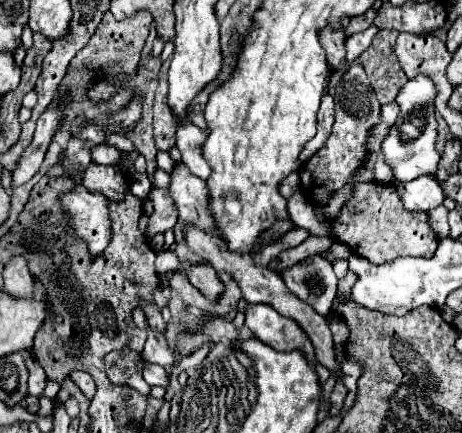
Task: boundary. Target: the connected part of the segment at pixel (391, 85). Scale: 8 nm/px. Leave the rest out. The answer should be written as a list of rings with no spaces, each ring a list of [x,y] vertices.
[[[380,30],[370,48],[358,56],[358,62],[364,66],[374,92],[378,94],[380,104],[388,104],[396,98],[398,90],[406,84],[406,74],[402,72],[394,52],[388,52],[396,40],[398,32]]]

